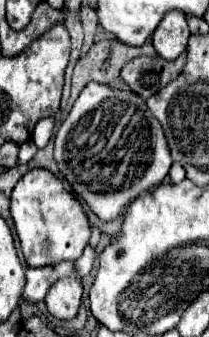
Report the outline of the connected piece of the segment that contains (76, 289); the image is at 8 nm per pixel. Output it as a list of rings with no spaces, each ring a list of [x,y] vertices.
[[[60,278],[44,302],[54,318],[72,320],[82,304],[82,282],[78,278]]]

